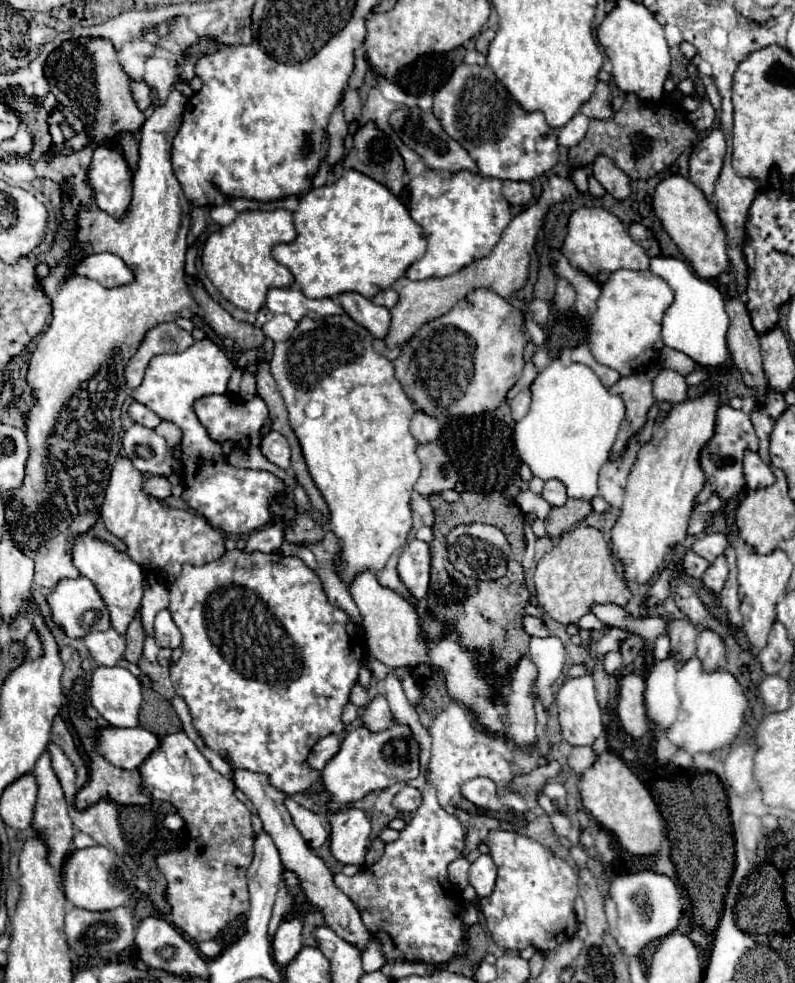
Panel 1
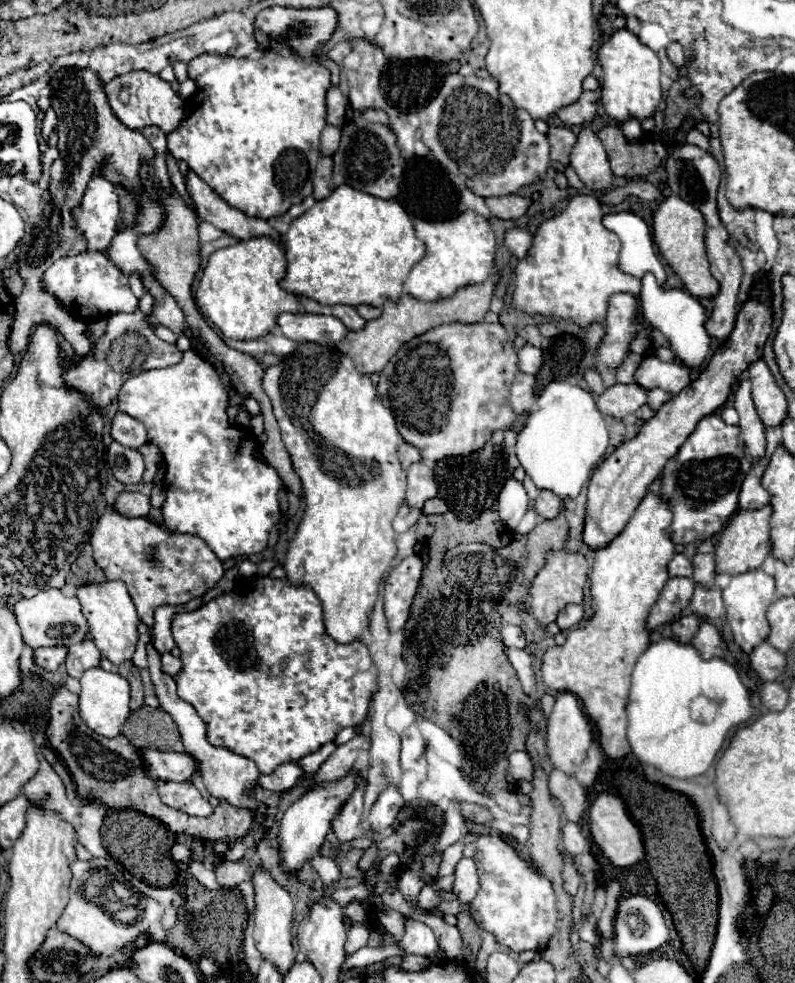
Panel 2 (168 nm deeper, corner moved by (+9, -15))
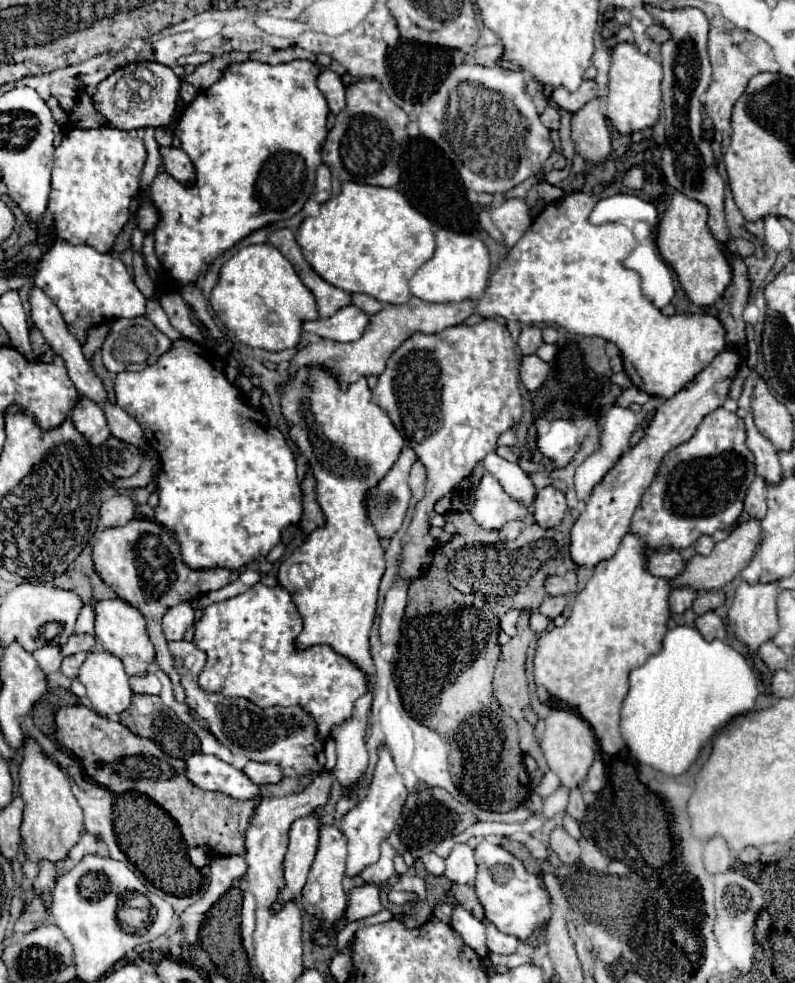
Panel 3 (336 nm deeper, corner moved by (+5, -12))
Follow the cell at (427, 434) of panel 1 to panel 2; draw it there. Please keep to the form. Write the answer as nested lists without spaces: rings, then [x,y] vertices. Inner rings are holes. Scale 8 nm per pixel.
[[[401,443],[401,445],[399,445],[399,461],[401,461],[401,467],[403,467],[403,471],[405,471],[411,463],[421,461],[421,453],[419,453],[417,447],[413,447],[413,445],[409,445],[409,443]]]

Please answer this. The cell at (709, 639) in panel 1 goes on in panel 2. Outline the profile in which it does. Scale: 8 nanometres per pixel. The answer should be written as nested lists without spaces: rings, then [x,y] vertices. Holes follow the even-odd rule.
[[[703,621],[697,635],[693,637],[693,645],[697,647],[697,651],[701,653],[703,659],[711,659],[711,657],[723,657],[723,649],[721,649],[721,633],[713,623]]]

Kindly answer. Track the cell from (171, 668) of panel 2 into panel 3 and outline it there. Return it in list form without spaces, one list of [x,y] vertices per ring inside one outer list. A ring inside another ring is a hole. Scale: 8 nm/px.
[[[169,642],[169,652],[175,658],[175,668],[181,676],[189,706],[207,722],[211,734],[227,746],[233,754],[243,754],[255,762],[279,764],[291,778],[315,776],[325,768],[323,744],[315,738],[315,724],[311,716],[305,716],[301,708],[257,708],[249,700],[225,698],[201,692],[197,686],[197,674],[205,666],[205,652],[195,648],[191,642]]]

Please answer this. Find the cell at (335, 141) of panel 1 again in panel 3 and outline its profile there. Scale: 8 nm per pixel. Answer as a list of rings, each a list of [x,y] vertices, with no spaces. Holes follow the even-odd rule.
[[[325,164],[317,168],[317,182],[315,182],[315,200],[321,204],[331,194],[331,172]]]

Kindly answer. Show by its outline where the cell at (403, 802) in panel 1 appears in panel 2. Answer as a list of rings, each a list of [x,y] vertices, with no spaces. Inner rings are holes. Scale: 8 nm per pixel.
[[[389,785],[387,789],[383,789],[379,793],[375,805],[371,807],[369,817],[367,817],[373,833],[381,833],[383,829],[391,827],[403,805],[405,805],[405,801],[403,801],[403,797],[395,785]]]

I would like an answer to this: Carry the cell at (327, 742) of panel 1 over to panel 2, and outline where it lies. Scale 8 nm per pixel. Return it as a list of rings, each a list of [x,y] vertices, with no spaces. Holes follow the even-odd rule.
[[[281,763],[281,767],[277,767],[277,771],[269,773],[269,775],[259,775],[257,783],[259,787],[279,793],[279,791],[287,791],[293,789],[299,779],[301,779],[301,767],[297,763]]]

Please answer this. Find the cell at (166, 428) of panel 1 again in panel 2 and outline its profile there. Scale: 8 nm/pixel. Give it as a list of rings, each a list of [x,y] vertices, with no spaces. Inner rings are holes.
[[[145,443],[139,447],[143,459],[145,459],[145,475],[143,475],[143,483],[151,483],[153,475],[157,471],[157,463],[161,461],[161,451],[153,445],[153,443]]]

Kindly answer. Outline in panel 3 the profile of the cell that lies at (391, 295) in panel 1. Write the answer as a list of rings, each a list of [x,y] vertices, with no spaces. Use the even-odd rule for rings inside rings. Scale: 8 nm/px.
[[[353,294],[351,302],[353,302],[359,310],[363,310],[365,314],[369,314],[369,316],[381,312],[381,308],[383,308],[383,304],[381,304],[379,300],[375,300],[375,298],[367,296],[367,294]]]

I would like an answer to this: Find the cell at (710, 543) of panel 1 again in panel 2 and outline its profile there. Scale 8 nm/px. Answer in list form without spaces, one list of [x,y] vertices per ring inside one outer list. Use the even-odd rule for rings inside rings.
[[[673,555],[673,559],[667,565],[669,577],[691,577],[693,575],[693,565],[685,555]]]

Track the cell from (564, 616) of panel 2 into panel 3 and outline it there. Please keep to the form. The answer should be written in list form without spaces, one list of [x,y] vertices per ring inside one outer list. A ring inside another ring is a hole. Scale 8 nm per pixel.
[[[553,596],[553,598],[545,598],[539,612],[545,614],[547,618],[557,618],[559,614],[563,614],[567,608],[567,598],[565,596]]]

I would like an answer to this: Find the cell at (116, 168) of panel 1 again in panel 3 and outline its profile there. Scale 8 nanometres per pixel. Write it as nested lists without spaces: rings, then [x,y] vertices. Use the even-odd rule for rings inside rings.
[[[97,128],[97,130],[65,130],[63,142],[55,148],[53,156],[53,180],[51,180],[51,194],[47,210],[53,214],[53,222],[57,228],[59,238],[67,240],[69,244],[87,244],[97,252],[109,252],[117,234],[129,220],[129,206],[139,192],[141,170],[145,164],[147,152],[143,140],[137,136],[135,130],[117,130],[117,128]]]

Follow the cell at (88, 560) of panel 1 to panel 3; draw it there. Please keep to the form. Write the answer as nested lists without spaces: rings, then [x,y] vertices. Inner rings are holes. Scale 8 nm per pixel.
[[[121,598],[99,600],[95,604],[95,636],[105,652],[111,652],[123,662],[125,672],[129,676],[145,674],[149,664],[155,660],[155,650],[147,634],[147,620],[143,612],[139,612],[135,606],[131,606]]]

